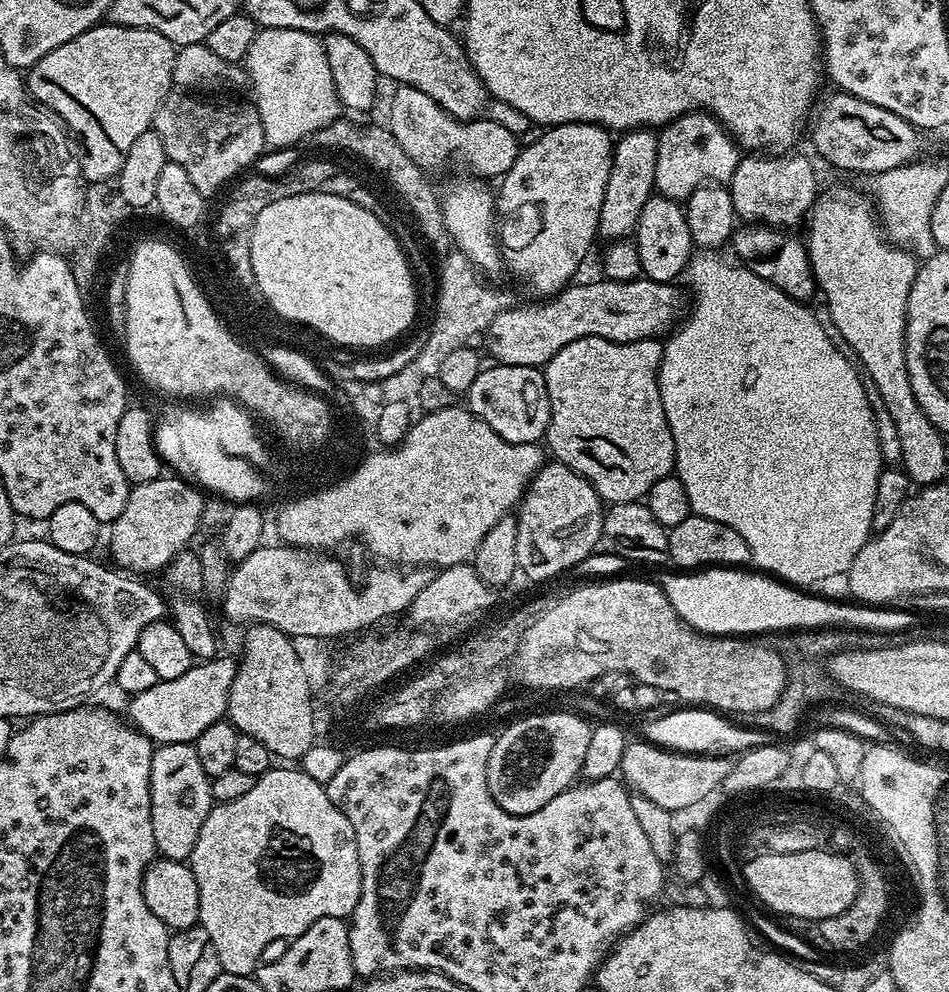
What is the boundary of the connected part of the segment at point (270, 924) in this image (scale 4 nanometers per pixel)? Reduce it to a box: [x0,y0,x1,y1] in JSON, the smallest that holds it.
[190,766,360,976]

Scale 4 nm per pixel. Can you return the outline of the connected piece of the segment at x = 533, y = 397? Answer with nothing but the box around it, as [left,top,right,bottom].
[466,362,550,444]

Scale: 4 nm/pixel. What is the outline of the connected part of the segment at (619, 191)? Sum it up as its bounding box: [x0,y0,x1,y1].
[598,128,658,241]

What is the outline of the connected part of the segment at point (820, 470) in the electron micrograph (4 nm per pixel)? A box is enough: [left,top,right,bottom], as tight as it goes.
[658,255,882,586]

